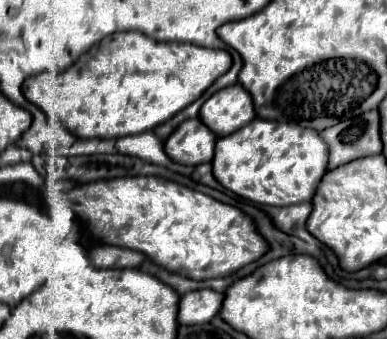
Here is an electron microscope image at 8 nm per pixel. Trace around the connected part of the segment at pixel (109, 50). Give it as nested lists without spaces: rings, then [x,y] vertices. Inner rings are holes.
[[[138,31],[114,33],[94,45],[94,49],[86,55],[90,61],[88,65],[76,65],[62,73],[44,71],[40,75],[28,77],[22,87],[30,103],[46,111],[48,117],[56,115],[72,135],[82,139],[114,139],[150,131],[174,117],[186,105],[194,103],[232,65],[232,57],[224,49],[206,49],[190,43],[162,43]]]

